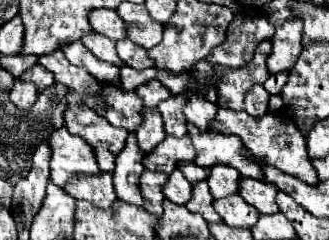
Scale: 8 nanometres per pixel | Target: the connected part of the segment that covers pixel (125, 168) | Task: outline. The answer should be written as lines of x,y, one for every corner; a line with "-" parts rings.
129,132
125,148
115,158
113,182
115,182
115,192
117,192
119,200
131,202
137,206
141,206
141,202
143,202
141,192
137,190
137,180
139,180
141,172
145,170
141,166
141,158
143,158
143,152
137,146
135,132

